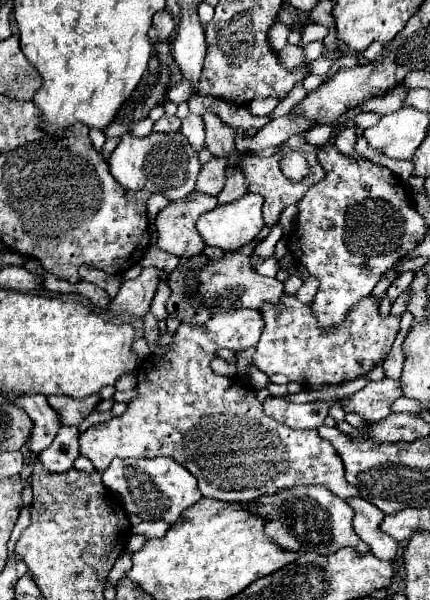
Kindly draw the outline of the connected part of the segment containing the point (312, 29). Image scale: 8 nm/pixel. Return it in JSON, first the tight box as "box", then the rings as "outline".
{"box":[300,24,328,44],"outline":[[[308,24],[302,30],[300,44],[308,44],[312,40],[324,40],[326,36],[328,36],[328,26],[324,26],[324,24]]]}

